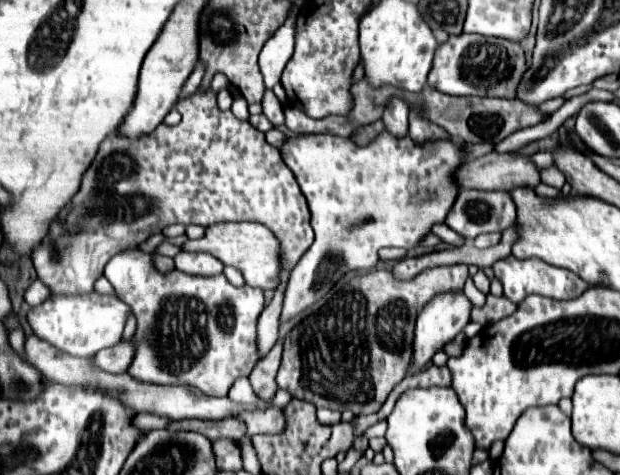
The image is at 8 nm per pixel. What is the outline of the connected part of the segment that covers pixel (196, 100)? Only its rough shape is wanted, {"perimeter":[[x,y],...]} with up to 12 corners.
{"perimeter":[[211,88],[177,126],[99,146],[31,256],[87,294],[111,256],[171,224],[259,222],[281,316],[313,244],[265,134]]}

